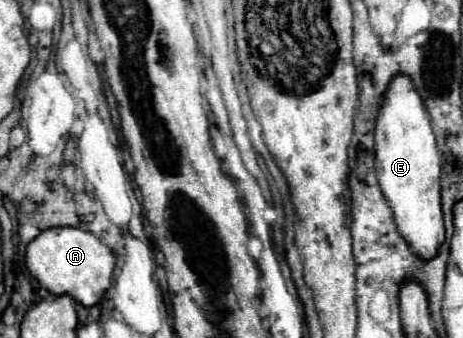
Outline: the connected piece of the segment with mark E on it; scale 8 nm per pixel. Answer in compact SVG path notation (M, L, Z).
M396 76L392 80L376 120L374 144L378 182L392 208L396 228L418 258L432 260L446 240L440 204L440 152L430 118L408 76Z

